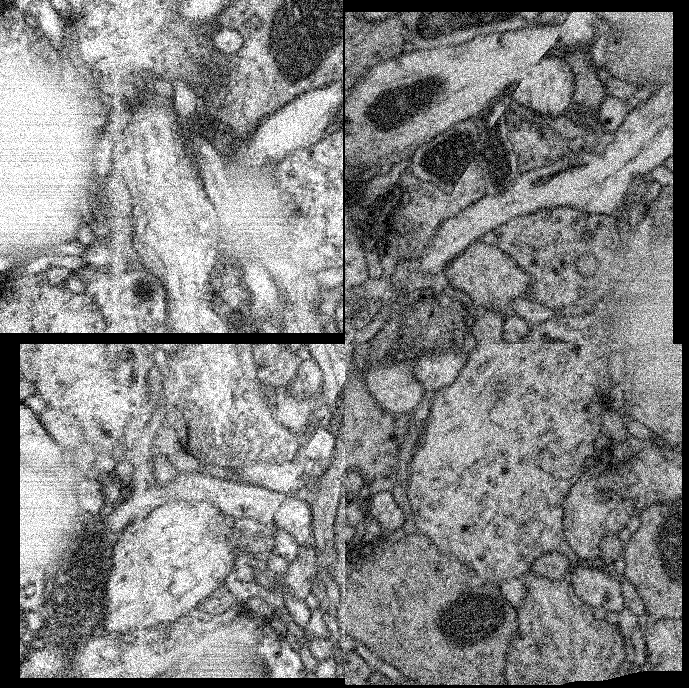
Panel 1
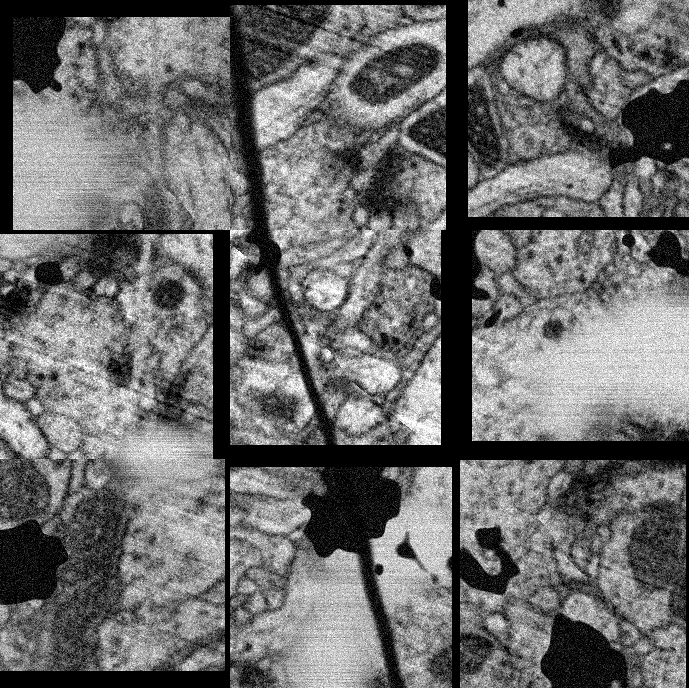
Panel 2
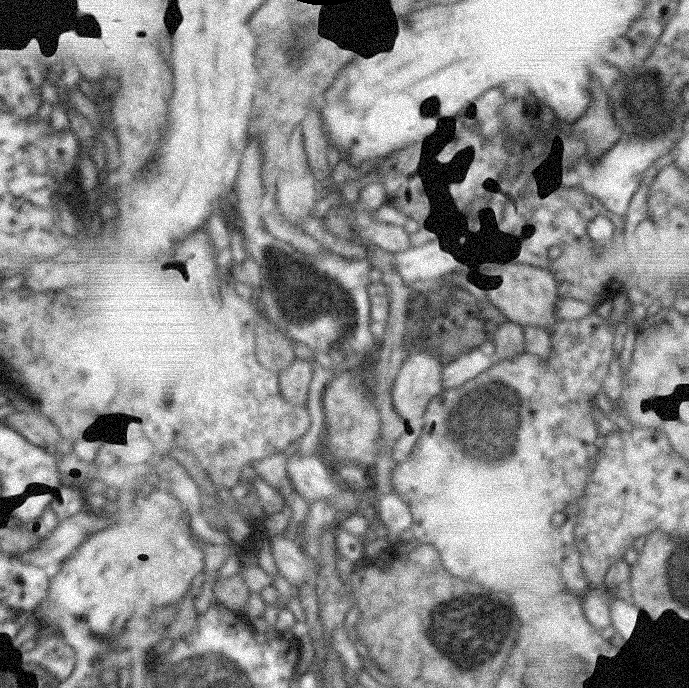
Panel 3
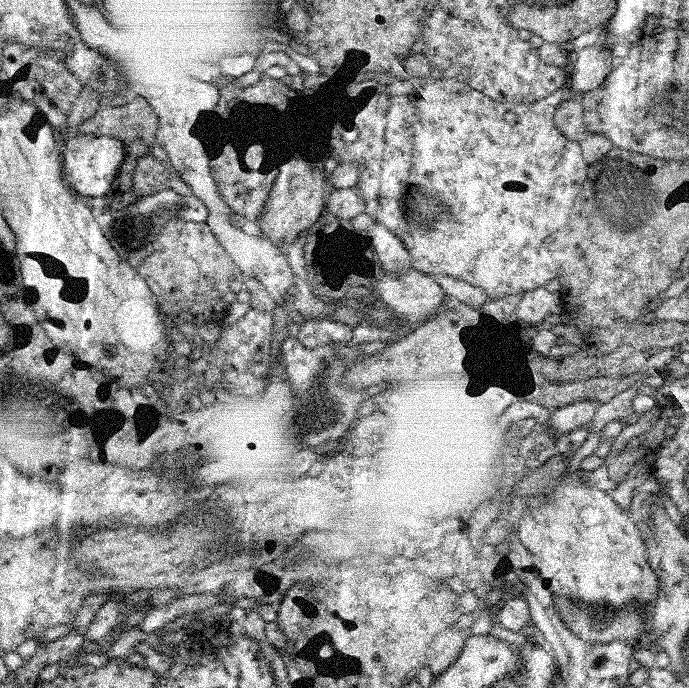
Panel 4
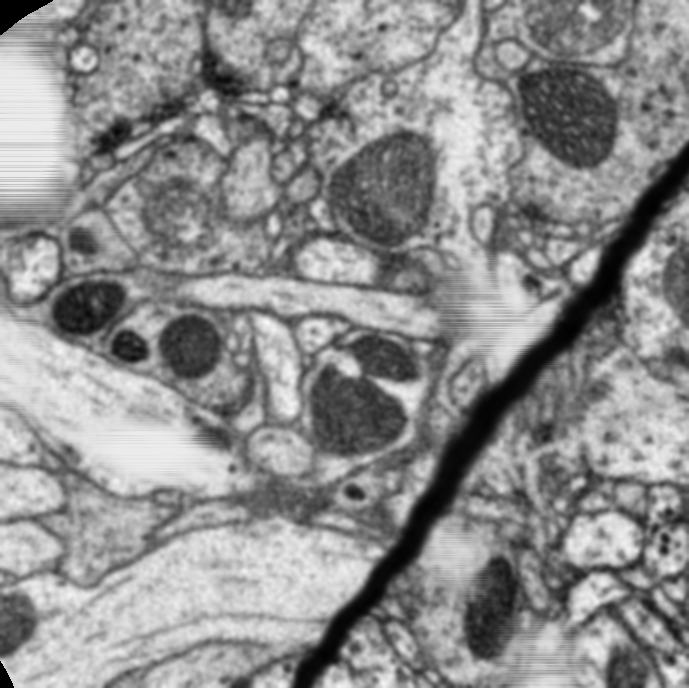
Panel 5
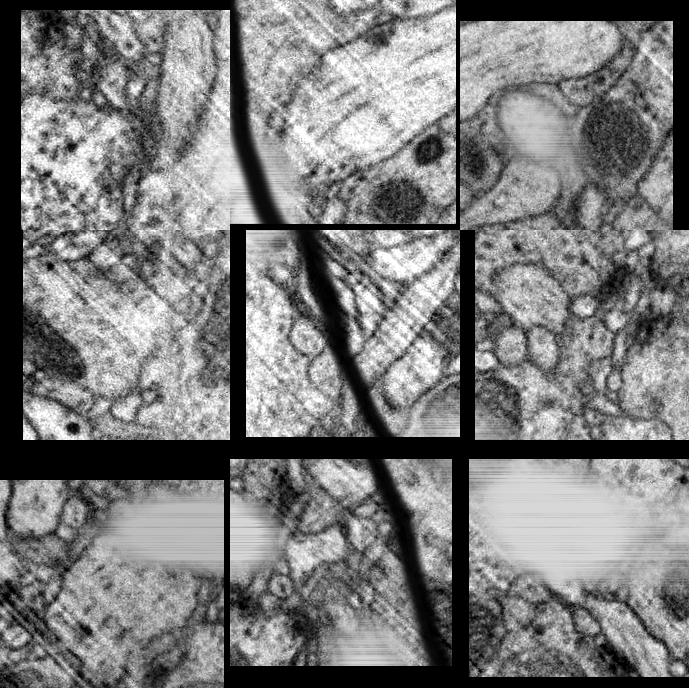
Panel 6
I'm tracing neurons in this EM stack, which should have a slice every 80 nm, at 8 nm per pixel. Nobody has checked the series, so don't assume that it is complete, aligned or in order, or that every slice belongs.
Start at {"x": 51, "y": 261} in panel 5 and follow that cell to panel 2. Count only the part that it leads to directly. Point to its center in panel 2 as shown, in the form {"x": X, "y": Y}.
{"x": 537, "y": 66}

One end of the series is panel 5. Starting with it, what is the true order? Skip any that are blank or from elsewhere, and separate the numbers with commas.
5, 6, 3, 4, 1, 2

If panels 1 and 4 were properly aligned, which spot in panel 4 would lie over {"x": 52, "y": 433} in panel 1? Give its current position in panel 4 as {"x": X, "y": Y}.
{"x": 453, "y": 652}

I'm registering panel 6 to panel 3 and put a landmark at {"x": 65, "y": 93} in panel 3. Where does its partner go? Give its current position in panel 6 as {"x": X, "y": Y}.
{"x": 112, "y": 84}

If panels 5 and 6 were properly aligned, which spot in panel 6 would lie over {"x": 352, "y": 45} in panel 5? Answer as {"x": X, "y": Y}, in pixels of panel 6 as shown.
{"x": 618, "y": 475}

